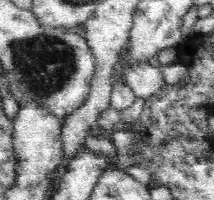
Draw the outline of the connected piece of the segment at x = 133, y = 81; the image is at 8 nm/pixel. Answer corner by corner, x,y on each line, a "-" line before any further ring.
149,62
132,65
126,71
126,84
135,92
136,97
143,98
143,101
147,101
152,95
158,95
167,85
164,73

